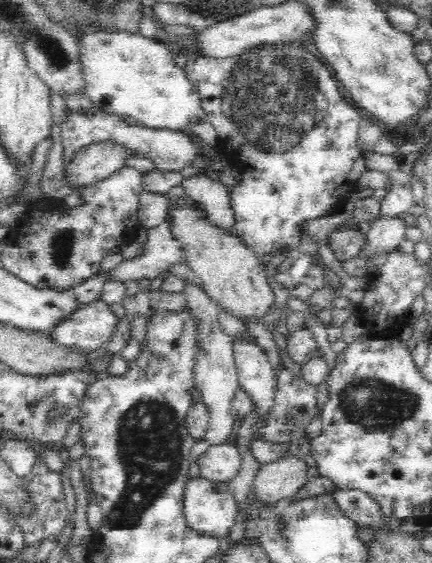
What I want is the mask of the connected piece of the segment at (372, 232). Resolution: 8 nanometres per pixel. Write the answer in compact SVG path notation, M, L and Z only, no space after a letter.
M403 216L375 220L369 231L364 233L364 240L356 257L369 260L371 257L397 250L398 245L405 240L406 229Z

